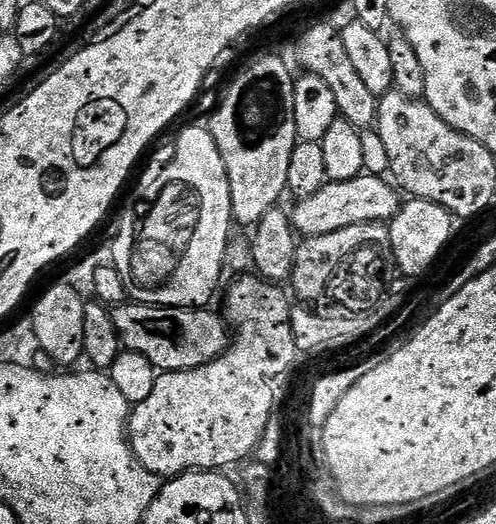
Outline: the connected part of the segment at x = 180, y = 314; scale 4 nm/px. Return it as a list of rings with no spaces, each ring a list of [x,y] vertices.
[[[117,304],[111,313],[122,347],[147,356],[154,370],[168,372],[205,366],[229,349],[230,327],[220,313],[212,314],[211,311],[209,308]]]

